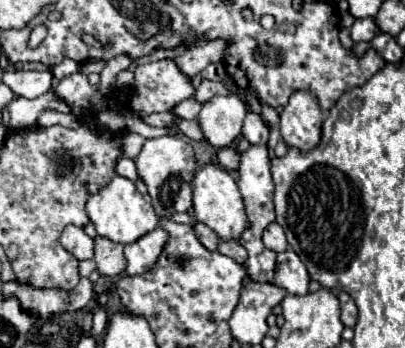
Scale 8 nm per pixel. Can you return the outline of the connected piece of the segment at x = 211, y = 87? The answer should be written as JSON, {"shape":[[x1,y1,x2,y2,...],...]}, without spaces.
{"shape":[[203,81,203,83,197,87,195,99,201,101,201,103,205,103,205,101,209,101,213,95,217,95,217,93,225,95,225,93,229,93,229,91,227,91,227,87,225,87,221,81]]}

